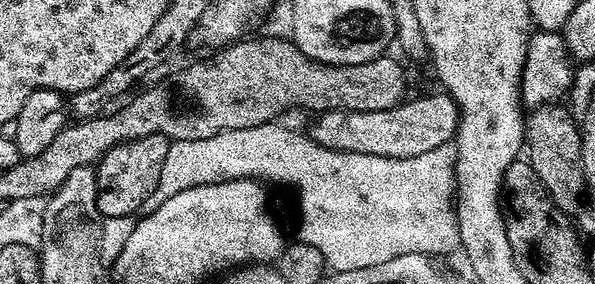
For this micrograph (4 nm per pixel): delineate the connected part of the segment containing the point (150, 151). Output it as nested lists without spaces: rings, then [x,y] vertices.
[[[150,134],[146,138],[125,140],[103,156],[96,168],[96,197],[101,217],[135,217],[145,207],[147,200],[160,186],[162,162],[166,162],[169,143],[166,136]]]

